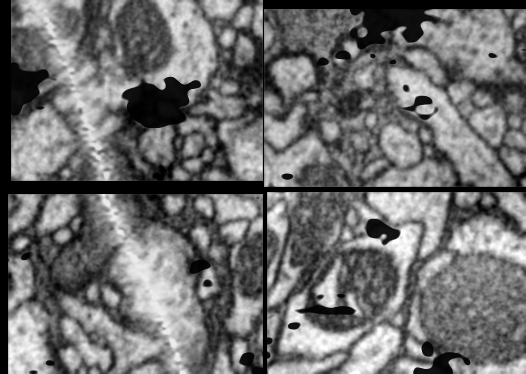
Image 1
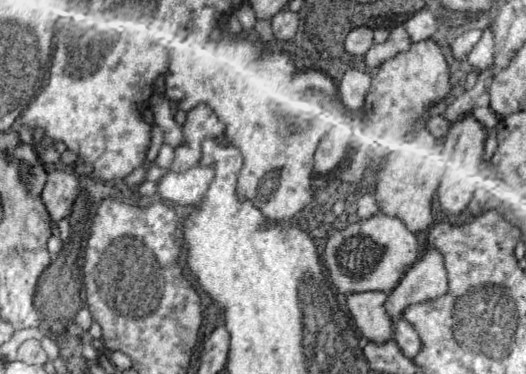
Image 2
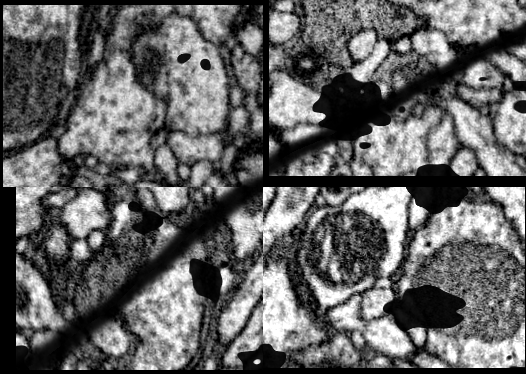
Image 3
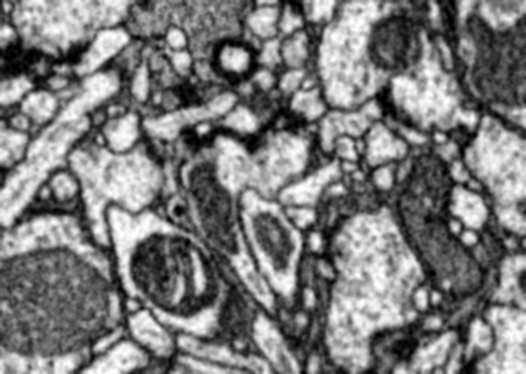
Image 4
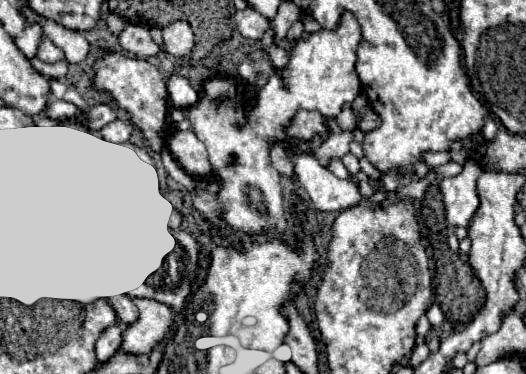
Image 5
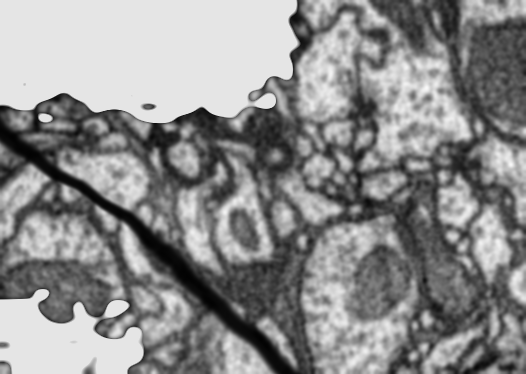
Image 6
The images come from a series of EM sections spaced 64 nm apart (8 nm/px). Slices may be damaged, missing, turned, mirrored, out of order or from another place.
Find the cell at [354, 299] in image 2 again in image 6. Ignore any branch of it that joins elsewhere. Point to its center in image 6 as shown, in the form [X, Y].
[178, 317]

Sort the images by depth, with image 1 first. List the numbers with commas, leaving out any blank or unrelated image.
1, 4, 3, 6, 5, 2

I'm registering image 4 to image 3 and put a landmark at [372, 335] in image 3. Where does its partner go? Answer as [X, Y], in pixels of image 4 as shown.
[144, 354]

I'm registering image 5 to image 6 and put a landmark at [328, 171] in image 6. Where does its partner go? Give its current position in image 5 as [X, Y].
[340, 158]

